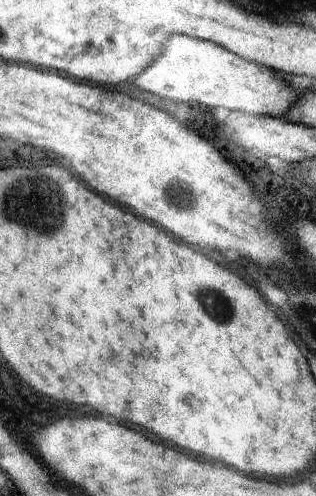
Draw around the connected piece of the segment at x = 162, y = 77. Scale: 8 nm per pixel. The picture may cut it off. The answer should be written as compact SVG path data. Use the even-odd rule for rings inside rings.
M185 35L169 37L161 53L161 61L156 59L135 79L137 87L173 101L191 101L211 112L230 110L249 115L271 115L284 117L294 107L298 99L295 89L287 85L284 77L275 75L267 67L245 61L239 55L215 45L211 41L191 39Z

